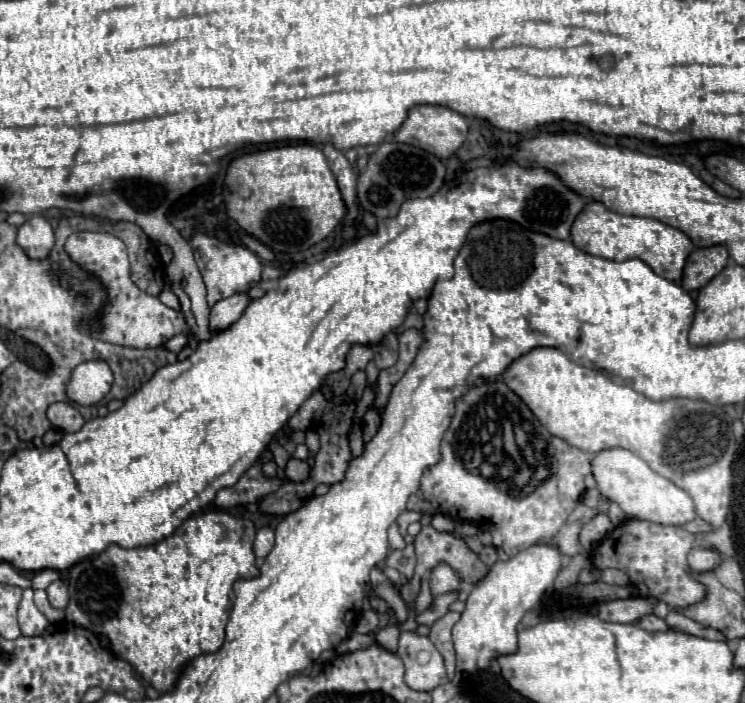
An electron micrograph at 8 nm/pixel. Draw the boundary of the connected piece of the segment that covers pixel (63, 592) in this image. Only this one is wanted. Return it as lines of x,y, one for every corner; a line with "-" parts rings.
60,580
52,582
46,588
46,592
48,592
48,600
50,600
52,608
60,608
60,610
66,608
66,604
68,604
68,588
64,586
64,582
60,582

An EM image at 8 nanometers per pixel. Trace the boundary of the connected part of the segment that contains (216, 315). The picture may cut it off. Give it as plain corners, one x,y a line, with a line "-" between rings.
234,294
232,298
224,298
216,302
210,310
210,332
222,332
230,324
234,324
242,316
248,302
250,300
246,294

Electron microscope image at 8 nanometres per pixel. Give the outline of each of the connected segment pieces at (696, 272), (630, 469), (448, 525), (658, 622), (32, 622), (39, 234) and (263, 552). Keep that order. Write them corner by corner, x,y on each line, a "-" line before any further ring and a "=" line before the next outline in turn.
710,246
710,248
696,248
686,262
682,288
692,292
706,286
726,264
728,264
728,250
724,246
=
624,448
602,450
592,460
592,474
598,482
598,490
602,492
602,496
614,500
628,516
662,526
682,526
696,518
696,508
690,494
678,488
668,478
652,472
648,464
630,450
=
436,514
434,520
432,520
432,526
436,530
440,530
440,532
448,532
448,530
454,528
454,520
448,518
448,516
444,516
444,514
=
646,614
646,616
640,618
636,624
638,624
640,628
644,628
644,630
650,630
650,632
654,632
654,630
668,630
666,622
664,622
662,618
656,618
654,614
=
26,588
18,606
18,622
20,622
20,630
22,636
36,636
42,634
48,626
48,618
44,618
44,614
36,608
34,600
32,600
34,590
=
30,216
18,228
18,244
30,258
46,258
54,246
54,230
44,216
=
270,526
260,528
256,534
256,542
254,542
254,552
256,552
258,564
262,564
262,560
268,556
272,546
274,546
274,530

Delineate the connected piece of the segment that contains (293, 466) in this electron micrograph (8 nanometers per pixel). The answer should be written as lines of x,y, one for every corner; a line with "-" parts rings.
294,458
288,460
286,476
288,476
290,480
306,480
306,478
308,478
308,472
310,472
310,468
308,468
306,462
302,462
302,460
294,460

